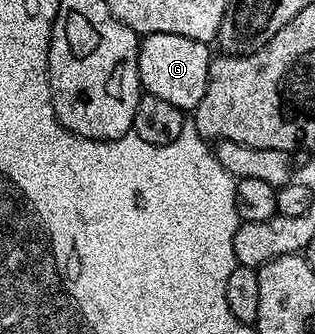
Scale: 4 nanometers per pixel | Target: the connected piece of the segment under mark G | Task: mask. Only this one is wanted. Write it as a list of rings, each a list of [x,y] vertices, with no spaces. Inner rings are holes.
[[[148,33],[139,42],[139,84],[146,92],[157,95],[157,99],[165,99],[165,103],[173,103],[173,107],[184,111],[194,111],[201,103],[201,95],[205,95],[207,80],[211,74],[213,53],[210,53],[208,42],[189,39],[185,35],[169,35],[168,33]]]

